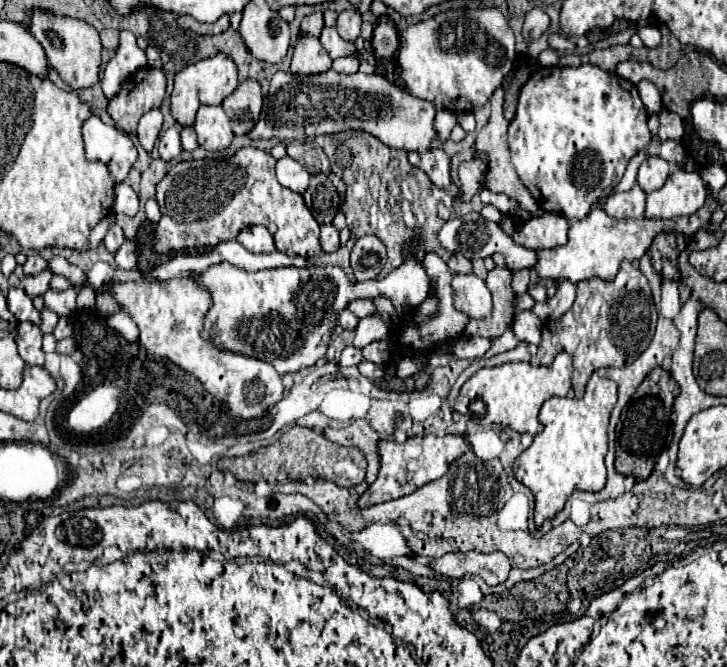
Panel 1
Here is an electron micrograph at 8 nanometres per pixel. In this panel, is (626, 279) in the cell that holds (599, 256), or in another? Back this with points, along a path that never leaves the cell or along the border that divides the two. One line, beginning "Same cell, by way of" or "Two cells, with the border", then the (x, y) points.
Two cells, with the border (576, 285), (583, 280), (590, 280), (594, 277), (606, 281), (614, 280), (624, 261), (635, 263)

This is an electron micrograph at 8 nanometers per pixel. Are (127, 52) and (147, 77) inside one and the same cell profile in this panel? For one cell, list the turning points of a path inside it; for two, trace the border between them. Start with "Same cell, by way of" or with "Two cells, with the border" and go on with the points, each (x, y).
Two cells, with the border (108, 99), (113, 98), (119, 92), (129, 76), (132, 76), (137, 70), (148, 65)

